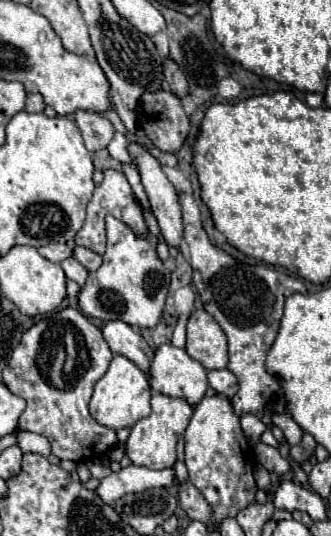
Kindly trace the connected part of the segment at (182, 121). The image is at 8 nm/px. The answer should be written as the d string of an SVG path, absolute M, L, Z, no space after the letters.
M159 89L159 91L155 91L155 93L143 93L141 99L139 99L139 105L145 112L145 115L147 115L147 122L143 129L145 129L145 135L149 137L149 141L151 141L157 149L161 149L161 151L177 153L179 147L183 145L187 133L189 133L189 117L187 117L185 111L183 111L181 99L179 99L173 91Z

